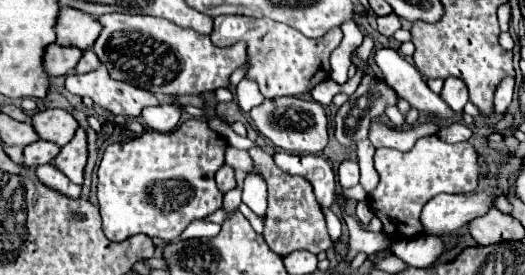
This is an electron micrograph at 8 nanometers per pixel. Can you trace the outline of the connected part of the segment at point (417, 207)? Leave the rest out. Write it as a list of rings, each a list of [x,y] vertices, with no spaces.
[[[438,136],[420,138],[408,152],[400,152],[394,148],[376,148],[374,166],[380,174],[380,184],[370,194],[368,202],[374,214],[382,220],[384,232],[392,240],[400,240],[400,236],[414,238],[422,234],[418,218],[422,206],[430,198],[442,192],[472,192],[478,184],[478,154],[474,146],[468,142],[446,144],[438,140]]]

